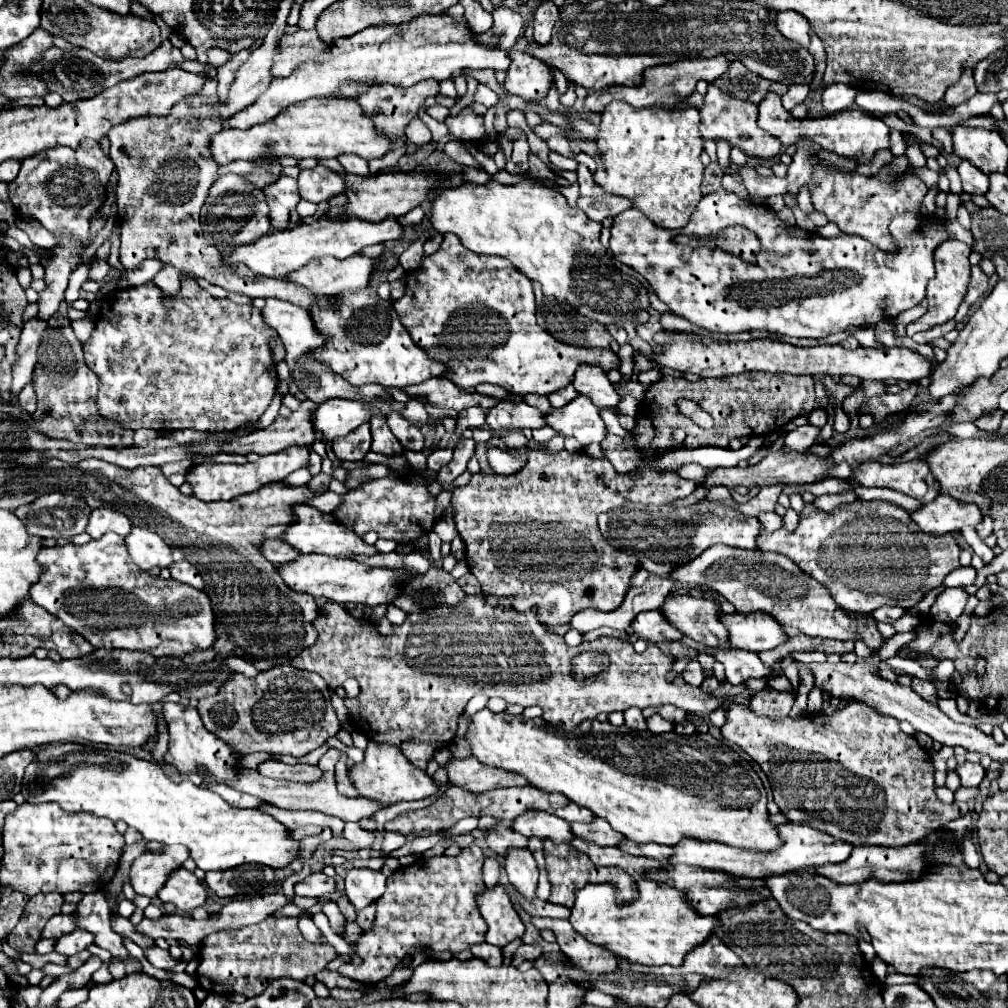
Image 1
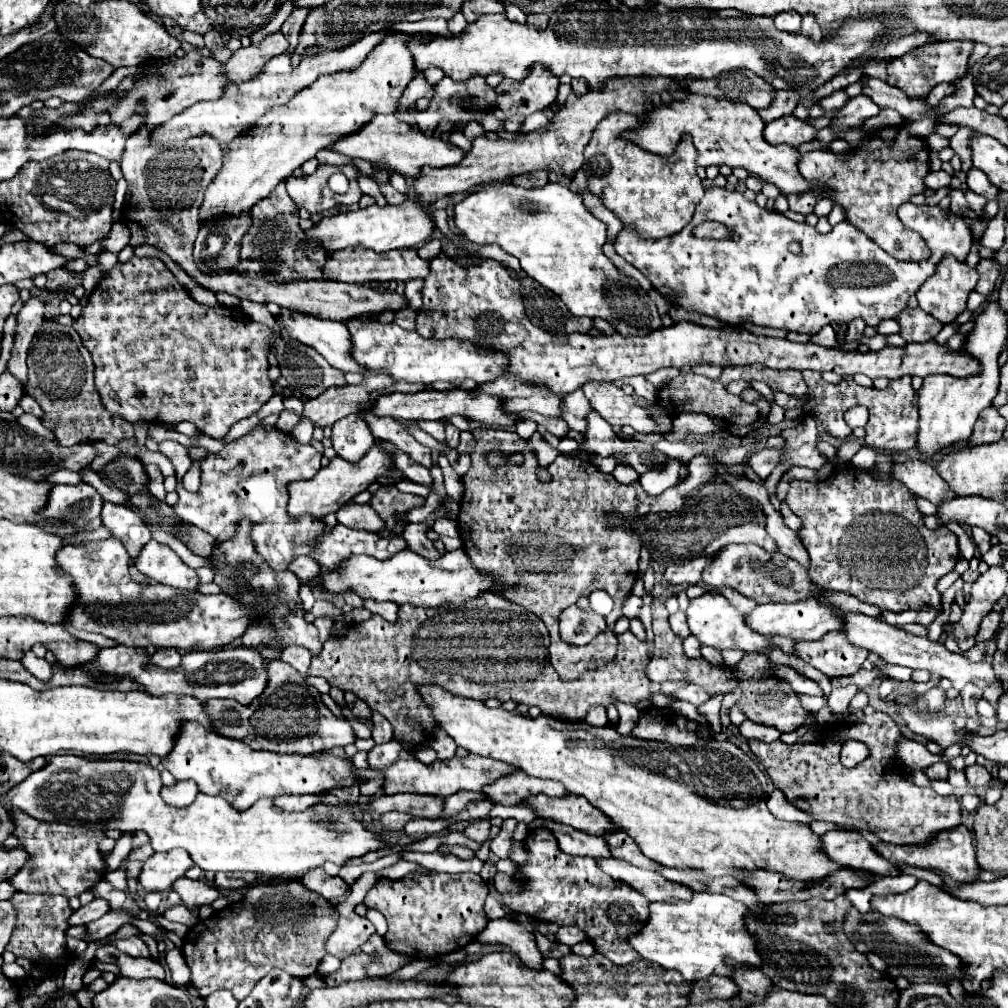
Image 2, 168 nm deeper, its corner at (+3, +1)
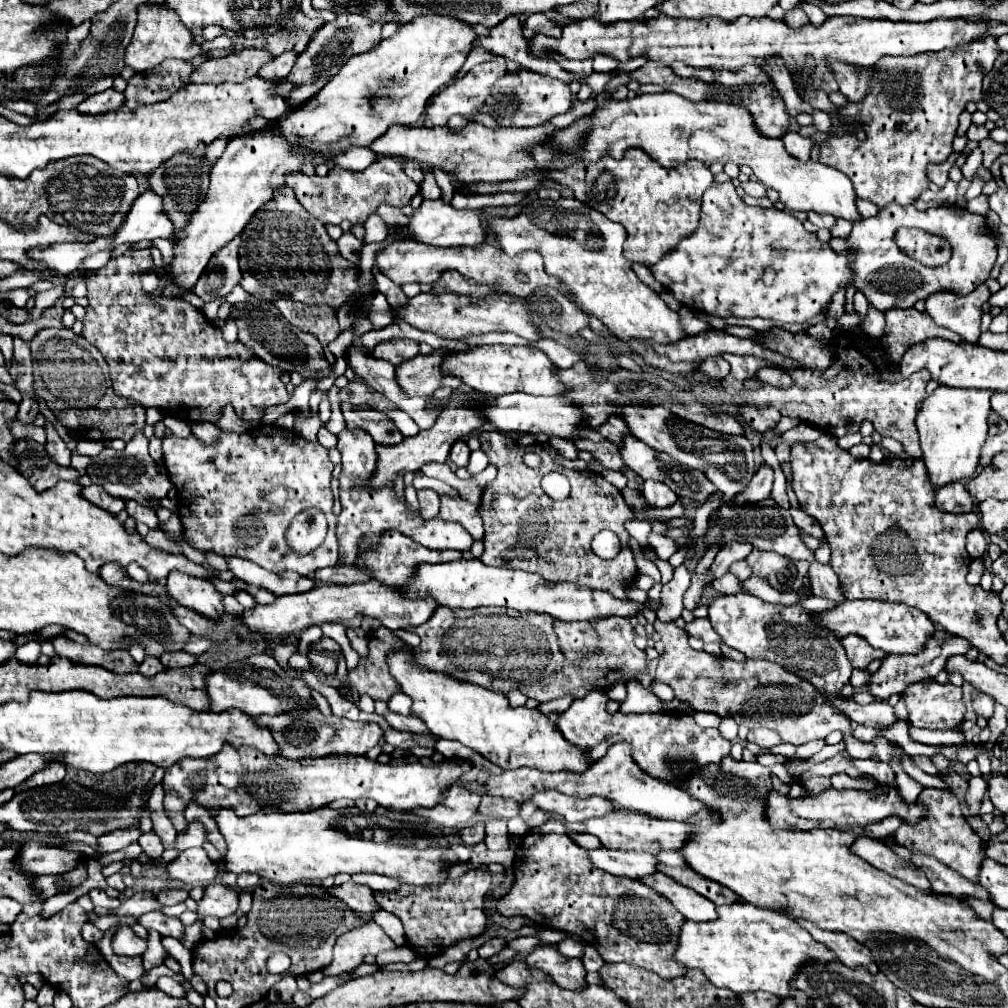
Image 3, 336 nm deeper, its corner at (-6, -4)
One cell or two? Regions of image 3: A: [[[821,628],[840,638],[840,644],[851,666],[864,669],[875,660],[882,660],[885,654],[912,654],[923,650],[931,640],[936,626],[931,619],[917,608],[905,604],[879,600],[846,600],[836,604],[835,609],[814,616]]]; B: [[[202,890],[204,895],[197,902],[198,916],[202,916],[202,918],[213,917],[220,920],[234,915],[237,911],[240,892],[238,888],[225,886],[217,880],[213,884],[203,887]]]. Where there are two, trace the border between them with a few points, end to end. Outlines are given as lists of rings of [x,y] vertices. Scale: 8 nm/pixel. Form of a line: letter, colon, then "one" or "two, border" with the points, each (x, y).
A: two, border (840, 638), (852, 633), (862, 637), (868, 644), (880, 648), (885, 653)
B: one

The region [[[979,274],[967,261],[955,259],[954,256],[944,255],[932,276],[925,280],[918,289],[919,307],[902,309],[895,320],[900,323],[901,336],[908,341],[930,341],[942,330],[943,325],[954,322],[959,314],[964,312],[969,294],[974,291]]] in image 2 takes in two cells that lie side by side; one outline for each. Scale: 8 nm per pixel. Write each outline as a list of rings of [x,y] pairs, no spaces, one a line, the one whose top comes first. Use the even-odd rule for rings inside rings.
[[[944,255],[934,274],[925,280],[915,294],[918,298],[919,308],[939,320],[943,325],[954,322],[957,316],[967,309],[968,296],[974,291],[978,277],[976,269],[967,264],[967,261],[957,260],[951,255]]]
[[[906,307],[895,319],[900,323],[901,336],[908,341],[930,341],[942,330],[943,324],[922,311],[922,308]]]

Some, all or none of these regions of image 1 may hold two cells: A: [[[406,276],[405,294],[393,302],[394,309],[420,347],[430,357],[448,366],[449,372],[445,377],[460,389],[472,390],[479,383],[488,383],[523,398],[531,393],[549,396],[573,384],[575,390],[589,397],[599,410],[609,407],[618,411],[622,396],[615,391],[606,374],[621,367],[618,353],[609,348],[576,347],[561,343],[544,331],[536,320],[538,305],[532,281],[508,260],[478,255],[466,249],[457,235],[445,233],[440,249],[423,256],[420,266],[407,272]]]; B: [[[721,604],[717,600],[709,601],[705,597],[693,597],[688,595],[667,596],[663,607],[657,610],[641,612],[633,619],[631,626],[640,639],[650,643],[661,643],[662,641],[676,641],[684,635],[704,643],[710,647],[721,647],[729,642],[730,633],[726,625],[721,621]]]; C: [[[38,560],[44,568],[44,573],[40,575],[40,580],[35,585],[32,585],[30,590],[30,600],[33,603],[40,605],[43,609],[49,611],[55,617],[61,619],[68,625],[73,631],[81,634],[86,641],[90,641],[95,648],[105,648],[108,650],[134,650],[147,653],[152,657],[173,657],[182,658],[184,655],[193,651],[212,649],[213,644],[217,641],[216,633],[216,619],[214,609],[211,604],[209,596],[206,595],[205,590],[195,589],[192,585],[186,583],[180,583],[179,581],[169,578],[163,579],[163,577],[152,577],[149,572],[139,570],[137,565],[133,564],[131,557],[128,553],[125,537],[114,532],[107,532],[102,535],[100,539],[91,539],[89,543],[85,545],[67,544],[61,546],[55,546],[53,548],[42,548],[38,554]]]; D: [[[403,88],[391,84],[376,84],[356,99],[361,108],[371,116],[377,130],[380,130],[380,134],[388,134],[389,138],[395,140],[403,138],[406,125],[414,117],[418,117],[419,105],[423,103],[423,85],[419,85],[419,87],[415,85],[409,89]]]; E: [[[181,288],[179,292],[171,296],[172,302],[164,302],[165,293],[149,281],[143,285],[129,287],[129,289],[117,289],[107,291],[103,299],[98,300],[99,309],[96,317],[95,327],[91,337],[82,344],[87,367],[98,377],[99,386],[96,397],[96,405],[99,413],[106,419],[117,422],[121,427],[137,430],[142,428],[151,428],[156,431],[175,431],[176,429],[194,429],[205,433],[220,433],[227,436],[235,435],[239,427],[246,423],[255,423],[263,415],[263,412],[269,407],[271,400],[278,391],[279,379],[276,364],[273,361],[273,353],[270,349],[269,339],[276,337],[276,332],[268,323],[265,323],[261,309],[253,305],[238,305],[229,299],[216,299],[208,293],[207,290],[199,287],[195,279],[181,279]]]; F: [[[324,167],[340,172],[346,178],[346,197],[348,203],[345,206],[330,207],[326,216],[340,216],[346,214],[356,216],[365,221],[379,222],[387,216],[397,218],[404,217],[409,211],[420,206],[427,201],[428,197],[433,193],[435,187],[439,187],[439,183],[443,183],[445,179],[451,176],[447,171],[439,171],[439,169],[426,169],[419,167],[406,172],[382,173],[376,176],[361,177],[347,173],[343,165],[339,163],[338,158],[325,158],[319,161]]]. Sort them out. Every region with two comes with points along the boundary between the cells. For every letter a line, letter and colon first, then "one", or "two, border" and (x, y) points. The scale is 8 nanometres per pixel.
A: two, border (605, 374), (596, 365), (582, 364), (575, 371), (572, 383)
B: two, border (661, 609), (665, 619), (684, 634)
C: one
D: one
E: one
F: one

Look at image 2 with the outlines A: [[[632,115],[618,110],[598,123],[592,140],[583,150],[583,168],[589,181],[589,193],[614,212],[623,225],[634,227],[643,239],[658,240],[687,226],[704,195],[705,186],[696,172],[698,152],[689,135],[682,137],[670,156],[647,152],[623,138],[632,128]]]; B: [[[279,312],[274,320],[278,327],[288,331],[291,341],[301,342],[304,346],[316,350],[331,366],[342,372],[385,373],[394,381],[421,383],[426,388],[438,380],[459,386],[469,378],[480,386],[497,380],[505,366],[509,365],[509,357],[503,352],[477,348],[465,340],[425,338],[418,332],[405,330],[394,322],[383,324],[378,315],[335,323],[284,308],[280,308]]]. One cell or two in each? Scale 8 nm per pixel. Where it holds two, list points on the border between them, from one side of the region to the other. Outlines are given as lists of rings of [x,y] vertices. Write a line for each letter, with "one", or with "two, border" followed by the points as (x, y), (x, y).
A: one
B: two, border (345, 323), (352, 345), (350, 356), (363, 371)

